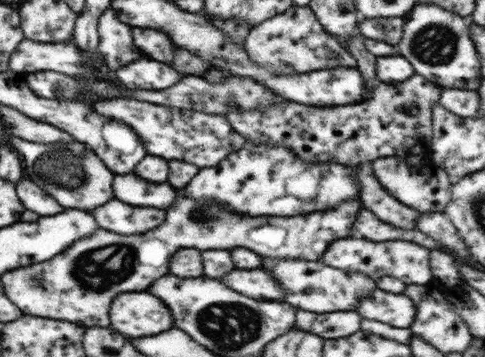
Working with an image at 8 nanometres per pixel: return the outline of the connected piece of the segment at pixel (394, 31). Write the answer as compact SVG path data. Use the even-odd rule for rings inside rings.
M402 17L359 18L358 31L365 39L379 40L395 47L403 35L403 22Z

